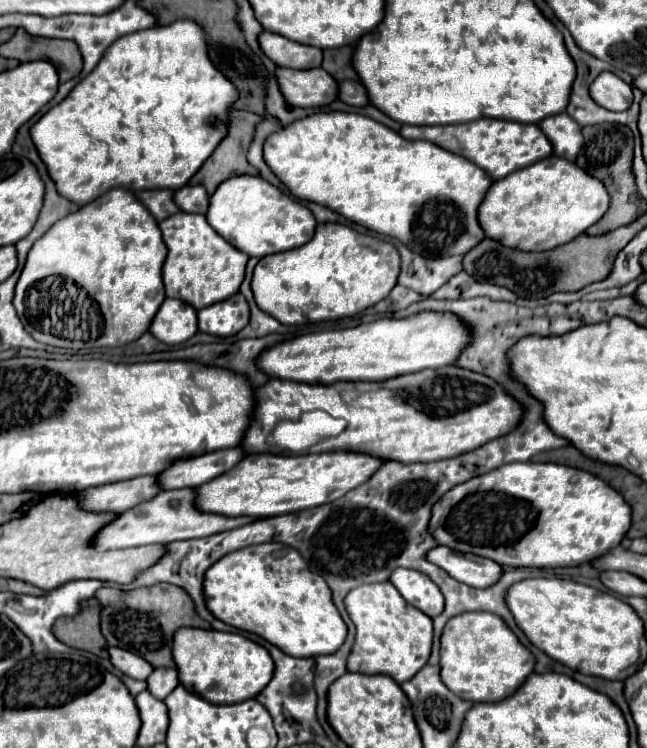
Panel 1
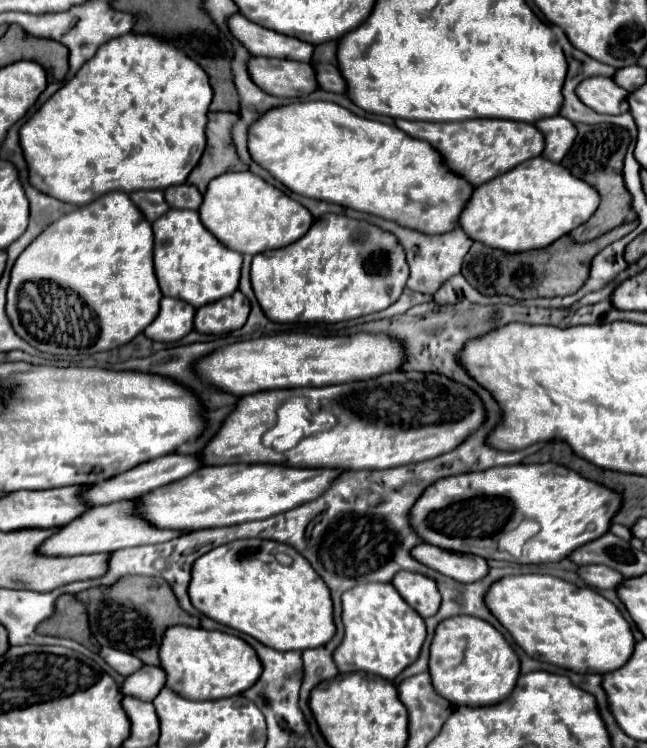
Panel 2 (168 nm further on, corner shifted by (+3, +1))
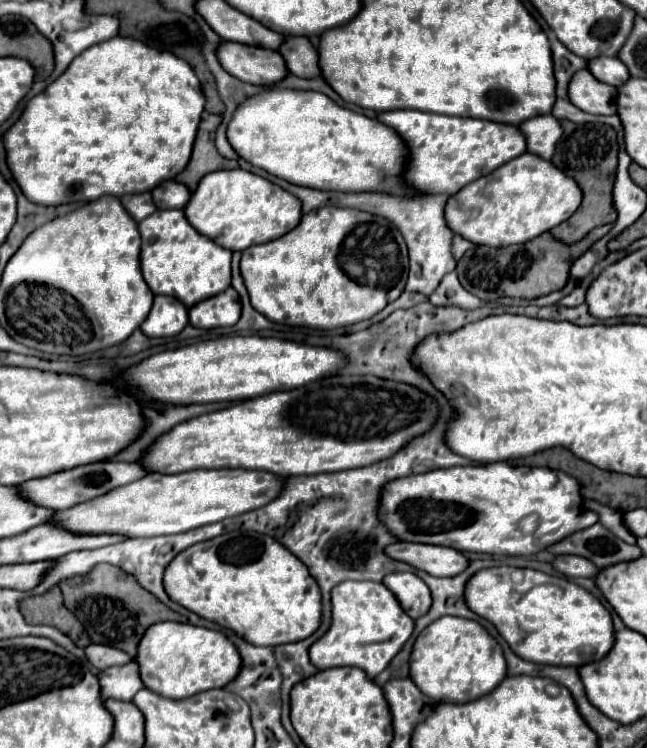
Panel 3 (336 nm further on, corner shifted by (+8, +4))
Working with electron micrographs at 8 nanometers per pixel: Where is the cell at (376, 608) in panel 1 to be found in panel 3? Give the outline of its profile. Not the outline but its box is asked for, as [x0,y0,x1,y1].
[308,581,414,679]

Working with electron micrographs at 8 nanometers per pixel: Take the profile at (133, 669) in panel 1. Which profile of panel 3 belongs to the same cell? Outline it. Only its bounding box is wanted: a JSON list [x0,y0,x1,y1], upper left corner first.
[84,643,132,671]

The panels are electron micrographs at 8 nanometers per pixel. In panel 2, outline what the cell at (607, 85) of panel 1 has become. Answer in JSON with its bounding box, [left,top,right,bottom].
[577,76,629,114]

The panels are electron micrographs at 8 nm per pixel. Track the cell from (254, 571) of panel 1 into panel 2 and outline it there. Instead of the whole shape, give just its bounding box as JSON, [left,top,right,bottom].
[189,538,335,650]

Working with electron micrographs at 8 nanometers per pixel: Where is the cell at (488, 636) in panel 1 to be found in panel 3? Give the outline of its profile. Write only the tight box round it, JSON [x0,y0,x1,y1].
[410,617,506,703]

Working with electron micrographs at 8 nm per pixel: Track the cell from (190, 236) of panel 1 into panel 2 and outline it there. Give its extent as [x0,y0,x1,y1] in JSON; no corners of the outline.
[153,210,243,308]

